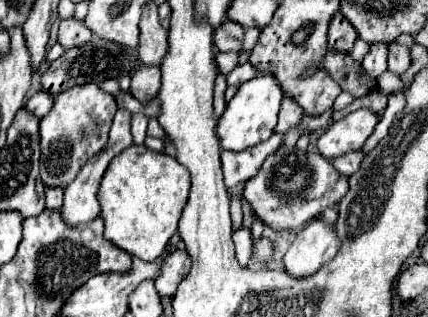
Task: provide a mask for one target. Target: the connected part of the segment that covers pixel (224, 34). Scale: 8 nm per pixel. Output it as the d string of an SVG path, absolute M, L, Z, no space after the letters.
M227 20L215 30L213 44L219 52L239 52L243 46L245 28L241 24L235 24L233 20Z

